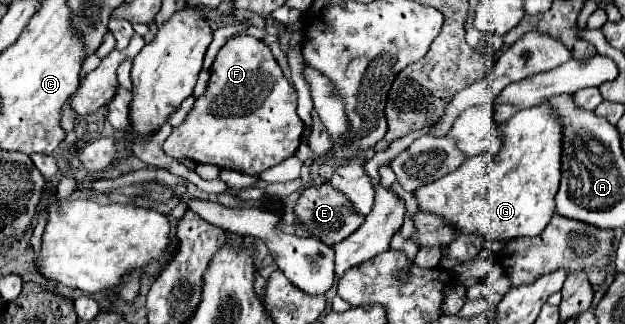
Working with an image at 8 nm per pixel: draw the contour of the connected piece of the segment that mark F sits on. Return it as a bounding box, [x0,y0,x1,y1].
[164,35,304,177]

